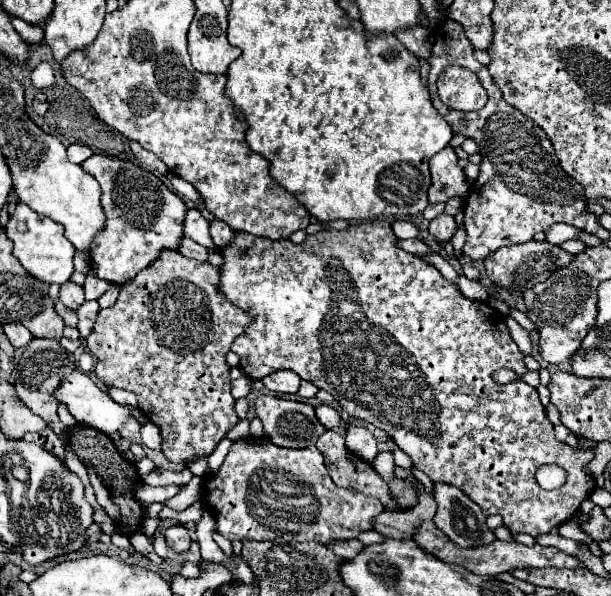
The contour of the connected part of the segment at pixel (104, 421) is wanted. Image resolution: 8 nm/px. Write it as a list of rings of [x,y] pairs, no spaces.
[[[74,371],[72,375],[68,375],[62,381],[62,385],[58,387],[56,399],[68,405],[70,413],[74,415],[74,419],[78,423],[84,423],[84,425],[94,427],[94,429],[98,429],[102,433],[108,433],[108,435],[116,433],[120,429],[120,425],[124,425],[128,419],[134,419],[134,413],[138,411],[132,405],[120,405],[120,403],[116,403],[102,387],[98,387],[96,383],[92,383],[90,375],[84,373],[84,371]]]

